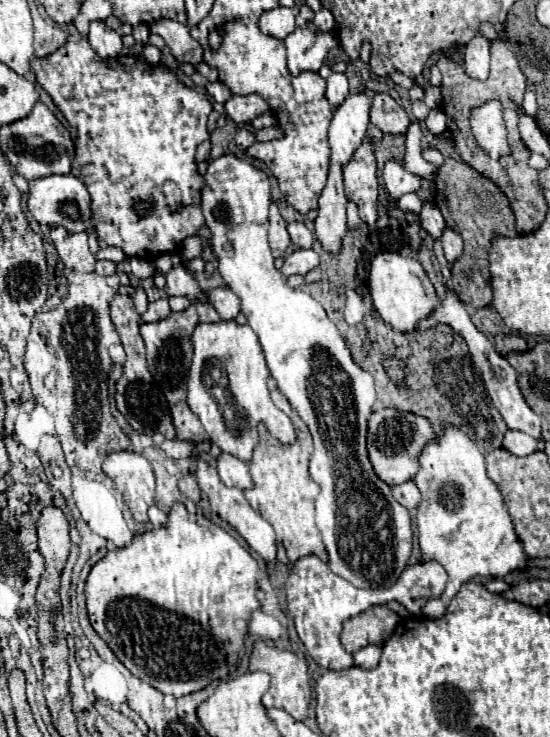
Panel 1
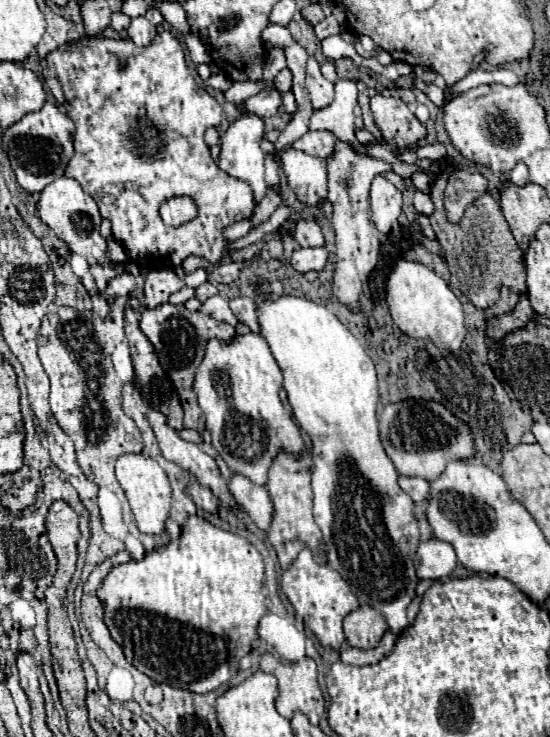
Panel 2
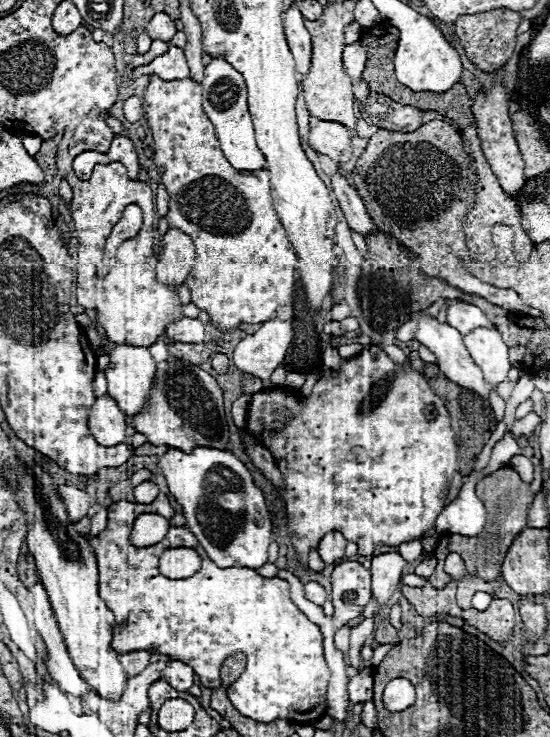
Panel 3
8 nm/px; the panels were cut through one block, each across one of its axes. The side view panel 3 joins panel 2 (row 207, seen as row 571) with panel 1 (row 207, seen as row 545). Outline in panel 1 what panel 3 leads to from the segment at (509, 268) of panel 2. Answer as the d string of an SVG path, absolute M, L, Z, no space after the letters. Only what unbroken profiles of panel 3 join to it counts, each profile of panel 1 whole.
M446 158L438 168L436 178L436 206L444 212L446 226L460 232L464 238L464 254L452 264L452 290L472 308L482 308L492 302L490 274L488 274L488 244L494 234L516 236L516 220L504 192L486 176L478 174L466 162Z

